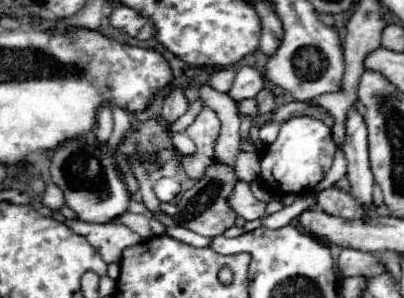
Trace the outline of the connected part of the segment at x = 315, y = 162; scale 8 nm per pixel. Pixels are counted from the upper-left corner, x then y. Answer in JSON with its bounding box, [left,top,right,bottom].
[259,117,335,195]

